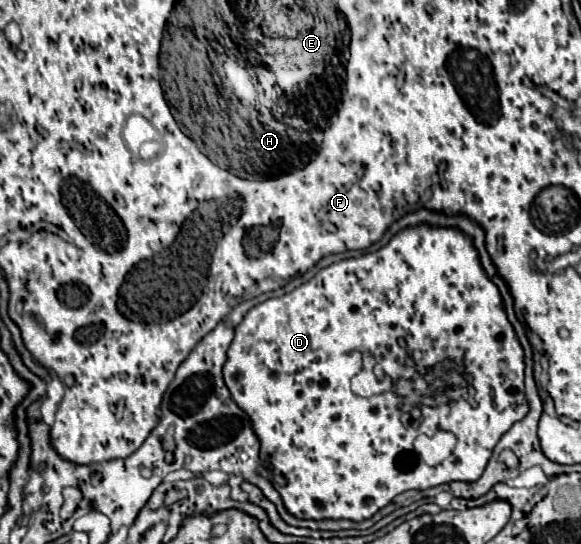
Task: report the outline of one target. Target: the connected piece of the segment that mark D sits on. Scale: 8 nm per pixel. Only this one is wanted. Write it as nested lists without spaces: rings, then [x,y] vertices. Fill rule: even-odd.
[[[419,223],[415,227],[401,229],[379,251],[365,253],[361,257],[353,257],[353,259],[347,259],[347,261],[337,261],[337,263],[321,269],[313,279],[309,279],[301,287],[293,289],[291,293],[267,299],[267,301],[255,305],[253,309],[249,309],[247,315],[243,317],[243,321],[235,329],[235,339],[233,339],[231,347],[229,347],[229,351],[227,351],[227,363],[223,367],[223,379],[225,379],[225,385],[231,391],[233,401],[251,419],[253,431],[255,431],[255,435],[259,439],[259,445],[261,445],[261,455],[259,457],[265,459],[265,455],[267,455],[269,461],[271,461],[271,467],[285,477],[285,487],[277,487],[277,491],[279,491],[279,495],[281,495],[281,499],[285,503],[285,509],[291,515],[295,515],[297,519],[315,519],[315,521],[323,521],[323,519],[367,521],[379,509],[389,505],[395,499],[395,495],[401,495],[405,491],[411,491],[411,489],[423,491],[423,489],[431,489],[431,487],[437,487],[437,485],[443,485],[443,483],[451,483],[451,481],[475,483],[483,475],[483,471],[487,467],[487,461],[491,457],[491,451],[497,445],[497,441],[503,437],[503,433],[507,433],[513,423],[521,421],[529,413],[529,403],[525,399],[525,383],[523,383],[523,379],[525,379],[525,353],[523,353],[523,347],[521,347],[521,343],[519,343],[519,339],[515,335],[513,325],[507,319],[507,313],[505,313],[505,307],[503,307],[503,299],[501,299],[501,293],[499,293],[497,285],[485,275],[485,271],[481,267],[479,253],[475,249],[475,245],[473,245],[473,237],[469,237],[469,235],[465,235],[465,233],[461,233],[459,229],[453,229],[453,227],[435,227],[435,225],[427,225],[427,223]],[[409,349],[411,351],[419,349],[423,353],[423,359],[419,363],[419,371],[421,373],[423,373],[423,369],[421,369],[423,365],[437,365],[441,359],[451,359],[451,361],[463,361],[467,373],[473,377],[473,383],[469,387],[467,397],[463,395],[461,399],[457,399],[459,403],[439,405],[437,407],[437,411],[435,411],[437,417],[439,417],[437,421],[417,423],[413,419],[415,415],[413,415],[411,407],[407,407],[403,403],[403,397],[399,397],[399,391],[397,393],[381,393],[381,395],[365,399],[365,397],[353,395],[351,389],[349,389],[351,377],[355,373],[359,373],[359,369],[361,369],[361,353],[371,351],[379,359],[379,369],[385,371],[387,375],[391,375],[393,379],[399,379],[403,375],[403,355],[401,353],[409,353]],[[435,431],[451,431],[457,437],[457,445],[455,445],[455,449],[453,449],[449,459],[445,459],[443,463],[439,463],[435,467],[429,467],[413,451],[413,441],[415,441],[415,437],[419,433],[431,435]]]

